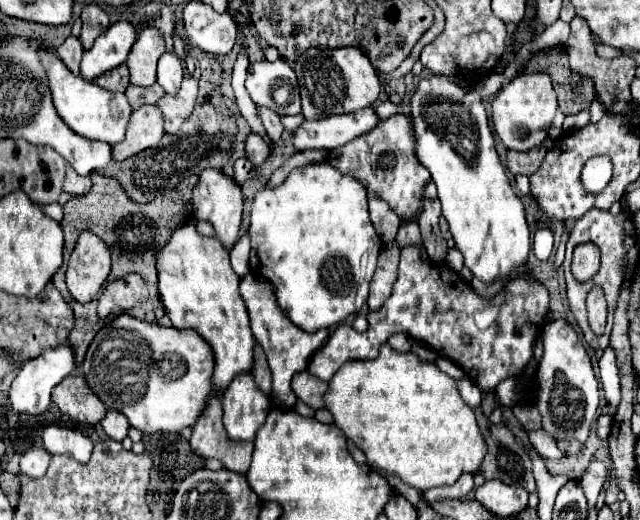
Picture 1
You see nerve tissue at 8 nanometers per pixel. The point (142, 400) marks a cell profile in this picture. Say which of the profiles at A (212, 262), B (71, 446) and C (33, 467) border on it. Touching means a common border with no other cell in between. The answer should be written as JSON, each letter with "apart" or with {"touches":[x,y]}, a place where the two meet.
{"A":{"touches":[209,347]},"B":"apart","C":"apart"}

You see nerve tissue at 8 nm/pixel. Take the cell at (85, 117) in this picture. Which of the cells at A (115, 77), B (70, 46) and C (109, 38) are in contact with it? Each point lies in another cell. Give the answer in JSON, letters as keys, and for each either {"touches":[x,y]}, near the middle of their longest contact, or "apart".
{"A":{"touches":[108,89]},"B":{"touches":[65,63]},"C":{"touches":[85,80]}}

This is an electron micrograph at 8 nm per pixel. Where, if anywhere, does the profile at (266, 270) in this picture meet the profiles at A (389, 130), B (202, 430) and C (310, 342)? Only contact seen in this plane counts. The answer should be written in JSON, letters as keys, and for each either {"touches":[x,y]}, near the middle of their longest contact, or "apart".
{"A":{"touches":[347,175]},"B":"apart","C":{"touches":[282,309]}}

